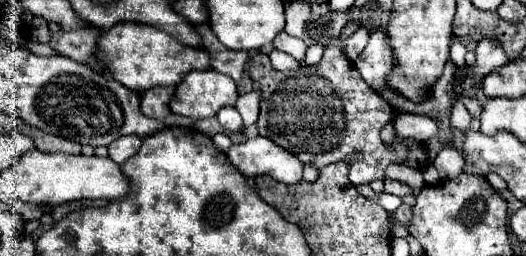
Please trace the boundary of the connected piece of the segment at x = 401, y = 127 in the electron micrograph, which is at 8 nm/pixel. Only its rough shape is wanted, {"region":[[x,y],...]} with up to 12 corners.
{"region":[[404,114],[396,134],[426,142],[440,122],[426,114]]}

